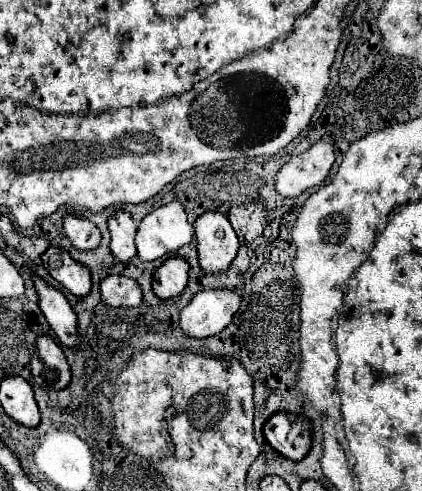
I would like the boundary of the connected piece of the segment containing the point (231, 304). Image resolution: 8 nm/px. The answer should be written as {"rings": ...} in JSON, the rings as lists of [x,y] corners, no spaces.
{"rings":[[[227,289],[201,291],[181,309],[179,327],[185,335],[195,339],[217,335],[231,323],[239,303],[239,295]]]}

